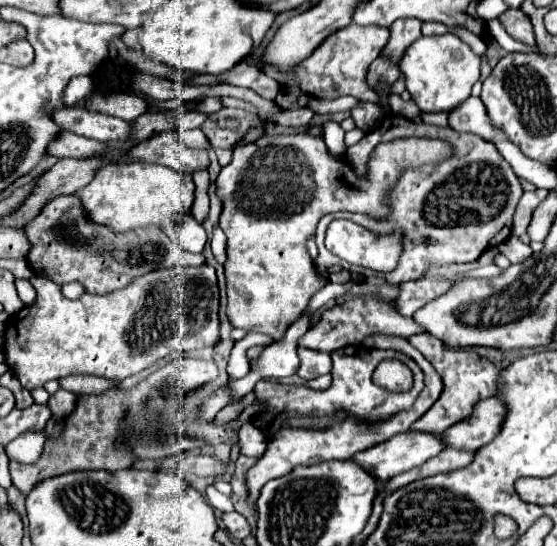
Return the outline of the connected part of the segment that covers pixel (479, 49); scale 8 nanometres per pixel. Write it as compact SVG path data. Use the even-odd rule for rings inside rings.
M451 29L455 35L459 35L465 43L469 43L469 47L477 53L477 55L487 55L487 45L485 45L485 41L483 39L479 39L477 35L473 35L473 33L469 33L467 29Z

